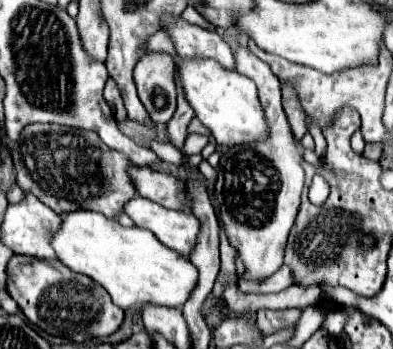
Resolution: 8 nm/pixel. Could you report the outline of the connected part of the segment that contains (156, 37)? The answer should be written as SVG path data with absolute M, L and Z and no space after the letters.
M157 31L153 33L149 39L147 39L147 51L145 53L171 53L171 55L177 55L173 51L173 43L169 43L169 37L165 37L163 31Z

